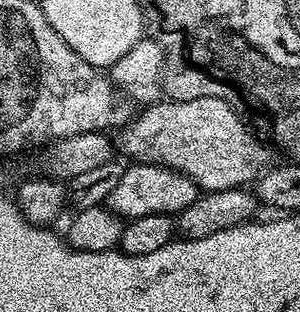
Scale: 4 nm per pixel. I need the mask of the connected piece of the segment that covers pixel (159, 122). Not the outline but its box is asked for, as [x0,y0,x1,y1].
[117,97,271,192]

